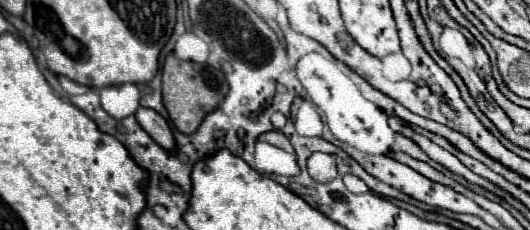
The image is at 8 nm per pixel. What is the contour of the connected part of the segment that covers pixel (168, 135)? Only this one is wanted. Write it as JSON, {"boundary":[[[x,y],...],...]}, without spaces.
{"boundary":[[[139,107],[135,111],[135,119],[137,123],[167,151],[175,151],[175,139],[173,139],[173,133],[167,125],[167,121],[153,109],[149,107]]]}

